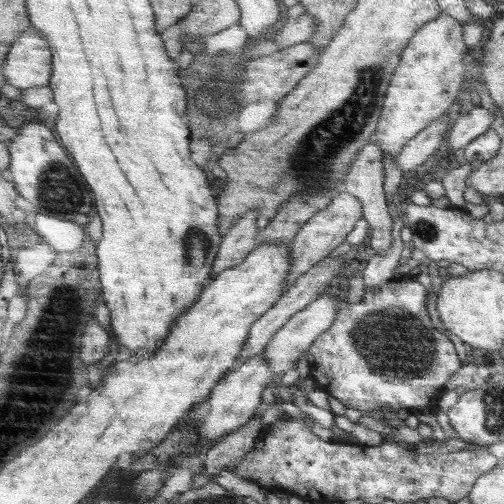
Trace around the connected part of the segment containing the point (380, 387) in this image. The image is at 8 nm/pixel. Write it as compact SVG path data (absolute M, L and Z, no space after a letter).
M417 272L390 278L380 288L366 290L358 304L339 301L332 326L316 338L304 356L310 365L309 376L319 389L362 414L376 415L382 406L393 411L408 408L413 413L436 408L444 384L460 368L460 362L454 344L432 324L427 312L428 291L416 277Z

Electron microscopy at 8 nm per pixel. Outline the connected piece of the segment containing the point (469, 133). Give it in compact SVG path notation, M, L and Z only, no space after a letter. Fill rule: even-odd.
M477 104L466 115L456 119L455 124L446 134L445 140L448 141L448 149L456 154L461 154L466 145L470 145L472 141L491 128L492 120L494 120L494 113Z

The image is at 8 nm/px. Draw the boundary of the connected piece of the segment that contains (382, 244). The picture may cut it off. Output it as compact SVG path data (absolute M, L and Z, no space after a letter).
M368 142L350 166L350 171L346 175L346 183L344 183L345 191L364 203L364 220L367 220L369 224L370 238L372 239L370 246L376 254L384 254L384 252L390 251L393 244L391 233L394 221L392 221L392 213L389 210L391 201L388 201L384 194L383 157L381 148Z

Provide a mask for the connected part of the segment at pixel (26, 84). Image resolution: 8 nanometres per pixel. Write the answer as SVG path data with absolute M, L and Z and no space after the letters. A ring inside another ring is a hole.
M34 26L22 35L4 64L6 82L23 90L50 85L55 73L50 40Z

